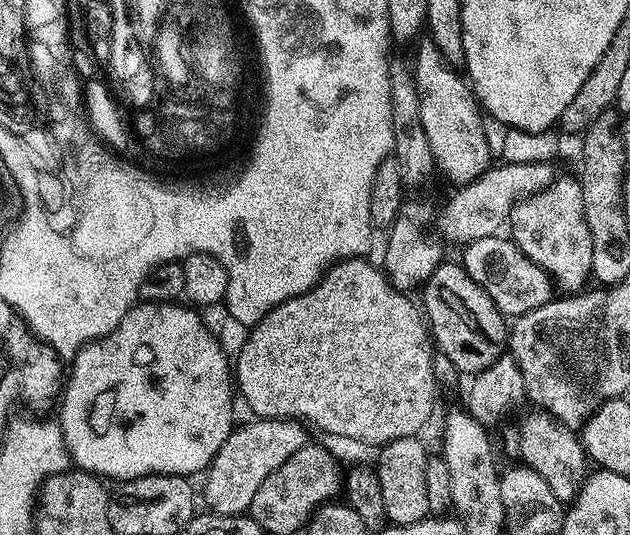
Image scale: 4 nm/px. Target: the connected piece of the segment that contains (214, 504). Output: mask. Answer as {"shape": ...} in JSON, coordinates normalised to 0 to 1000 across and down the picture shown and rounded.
{"shape":[[[397,783],[397,793],[371,798],[368,811],[354,826],[348,849],[332,867],[324,884],[325,942],[340,964],[381,964],[394,959],[398,938],[405,931],[405,916],[417,908],[417,901],[462,849],[483,837],[487,828],[486,802],[473,787]]]}

